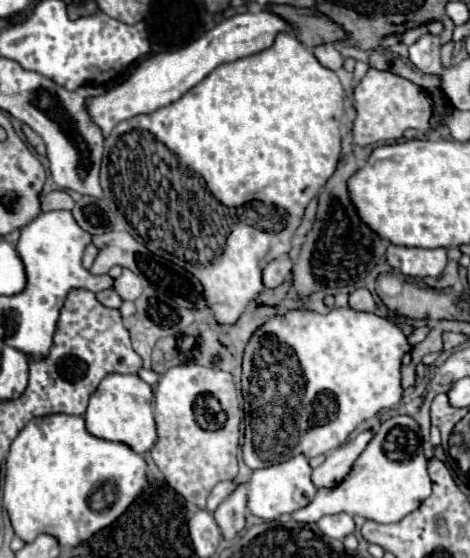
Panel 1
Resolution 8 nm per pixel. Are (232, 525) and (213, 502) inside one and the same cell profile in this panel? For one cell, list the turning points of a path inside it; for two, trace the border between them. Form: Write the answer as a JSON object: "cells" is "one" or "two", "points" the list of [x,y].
{"cells":"two","points":[[214,513],[220,506],[220,503],[223,503],[224,499],[227,499],[232,494],[232,491],[235,491],[236,481]]}

